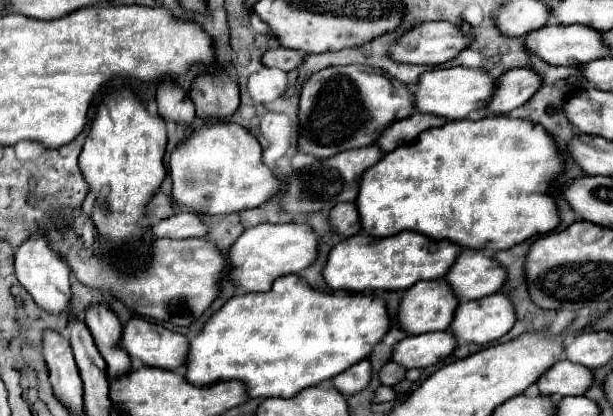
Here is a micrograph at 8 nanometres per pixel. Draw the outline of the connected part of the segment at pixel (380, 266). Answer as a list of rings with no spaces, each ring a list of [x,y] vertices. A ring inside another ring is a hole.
[[[402,231],[384,239],[358,233],[352,239],[342,239],[330,249],[322,277],[334,291],[404,291],[416,281],[442,279],[458,253],[460,247],[456,243],[434,241],[414,231]]]

